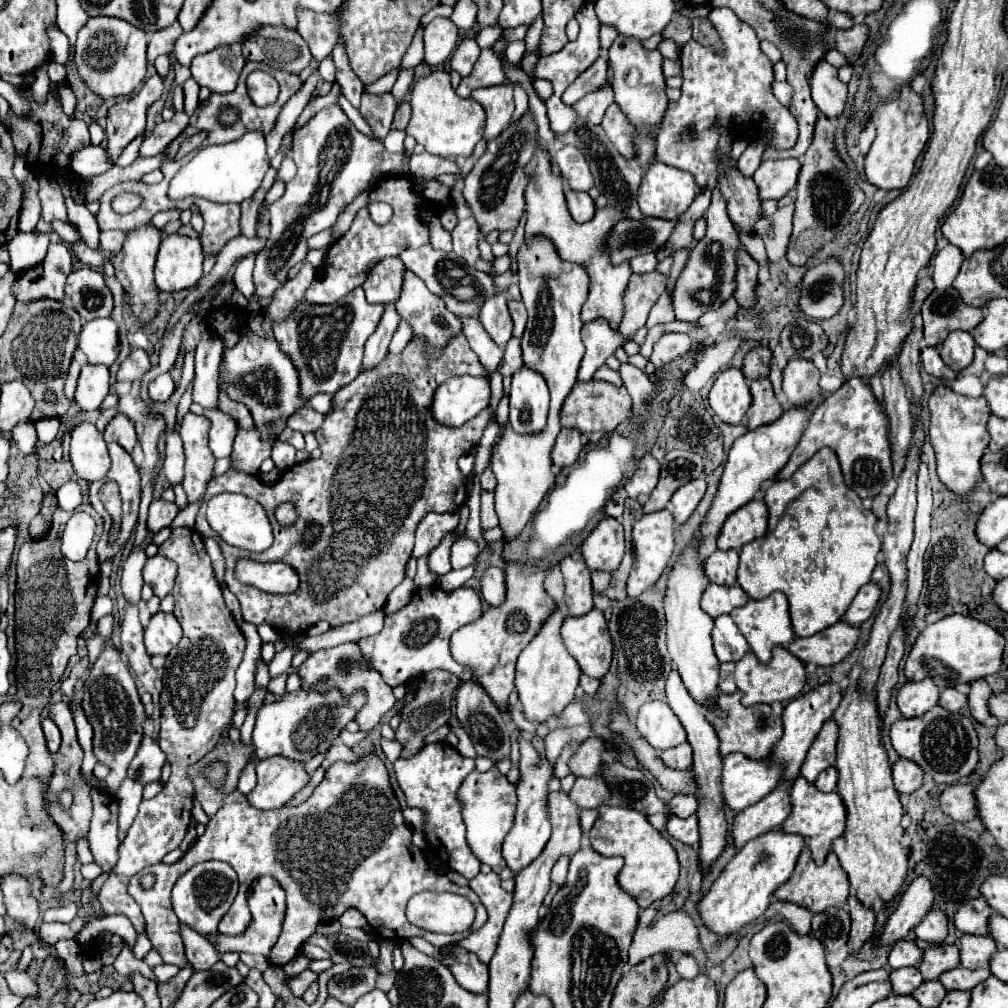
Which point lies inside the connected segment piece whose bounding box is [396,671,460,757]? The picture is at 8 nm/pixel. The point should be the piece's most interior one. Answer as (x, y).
(430, 709)

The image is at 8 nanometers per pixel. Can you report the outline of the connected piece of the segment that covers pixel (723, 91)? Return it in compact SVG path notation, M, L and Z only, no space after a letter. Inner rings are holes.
M724 7L712 9L708 19L712 21L712 25L716 27L716 31L720 33L726 45L726 57L718 57L708 47L702 47L696 41L688 41L682 47L682 53L680 53L680 63L684 71L682 97L668 107L668 113L662 121L658 147L656 147L656 161L692 173L700 191L716 187L716 161L718 161L718 149L720 149L718 141L722 135L728 135L732 139L746 139L748 143L758 141L758 143L764 143L764 147L776 147L776 149L790 149L798 139L796 119L772 93L772 83L774 83L772 61L768 61L768 57L762 53L756 31L744 21L740 21L730 9L724 9ZM754 111L760 111L762 117L754 119Z

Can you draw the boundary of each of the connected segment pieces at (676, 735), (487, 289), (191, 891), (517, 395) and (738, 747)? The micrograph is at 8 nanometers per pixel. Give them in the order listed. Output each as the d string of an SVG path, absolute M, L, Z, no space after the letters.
M664 701L644 703L636 717L638 733L654 747L654 749L670 749L686 741L686 731L680 719Z
M422 245L420 249L408 249L408 251L400 253L400 259L414 275L424 279L426 287L432 293L436 293L438 297L442 297L446 307L460 319L478 315L484 301L498 295L498 291L494 287L494 279L488 277L486 273L480 273L478 269L472 269L472 265L468 265L464 259L456 257L456 253L444 253L444 251L434 249L432 245Z
M206 861L206 863L194 865L190 873L184 873L180 881L176 881L176 887L172 889L172 907L180 923L188 925L190 929L194 929L204 937L210 937L218 933L220 917L226 915L236 893L238 893L238 877L234 869L228 863Z
M522 365L512 375L510 389L510 425L516 433L534 433L544 429L548 415L548 387L544 377Z
M736 691L732 695L728 693L720 693L718 695L718 707L728 711L726 719L714 719L712 725L718 733L720 739L720 753L722 757L730 755L730 753L744 753L746 757L752 759L764 759L772 753L776 741L780 741L784 729L782 729L782 709L774 709L772 705L752 705L752 707L744 707L740 703L742 693Z

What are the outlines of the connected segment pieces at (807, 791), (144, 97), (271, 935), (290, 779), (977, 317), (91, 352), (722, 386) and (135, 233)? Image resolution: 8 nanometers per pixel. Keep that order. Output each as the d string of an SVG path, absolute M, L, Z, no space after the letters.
M802 775L796 777L796 781L792 785L792 791L790 791L790 799L792 799L792 813L784 821L782 829L786 833L802 835L806 839L806 845L812 851L812 859L816 861L816 865L822 865L826 855L832 851L832 841L838 839L846 829L848 809L846 809L842 797L836 791L822 793L822 791L816 789L814 783L808 783Z
M156 73L144 83L144 87L132 99L124 99L122 103L110 107L106 137L108 137L108 155L112 159L118 157L136 135L144 133L148 109L154 101L162 97L162 89L164 81Z
M260 877L258 883L252 889L252 895L248 897L248 905L252 911L252 925L248 927L248 931L244 931L240 937L224 937L222 933L218 933L214 937L216 941L216 949L220 953L228 953L228 951L236 951L236 953L260 953L266 957L268 965L274 967L274 963L270 961L270 949L276 943L276 937L280 935L280 925L284 919L284 911L286 911L286 901L284 901L284 889L272 879L272 877Z
M280 755L258 761L256 773L258 785L252 793L248 793L248 801L252 807L262 811L282 809L310 781L304 761L294 761Z
M948 287L934 289L926 297L922 305L922 319L924 319L924 339L930 347L936 347L952 331L976 329L982 323L984 315L982 309L966 305L960 293Z
M92 319L82 327L78 347L88 363L110 365L118 357L118 327L112 319Z
M734 367L722 371L710 389L708 401L712 411L724 423L738 425L752 403L750 387L744 373Z
M144 223L136 229L126 231L126 239L122 249L112 259L112 265L116 269L116 277L130 295L130 303L134 307L134 313L140 317L140 321L150 321L158 311L158 291L154 283L154 263L156 263L156 249L162 241L162 231L156 229L152 223Z

